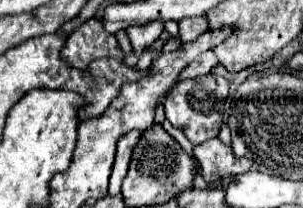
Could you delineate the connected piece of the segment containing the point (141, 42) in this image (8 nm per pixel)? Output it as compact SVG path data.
M160 20L149 22L143 26L130 26L126 33L130 39L134 52L141 55L148 43L156 41L164 31L164 23Z

